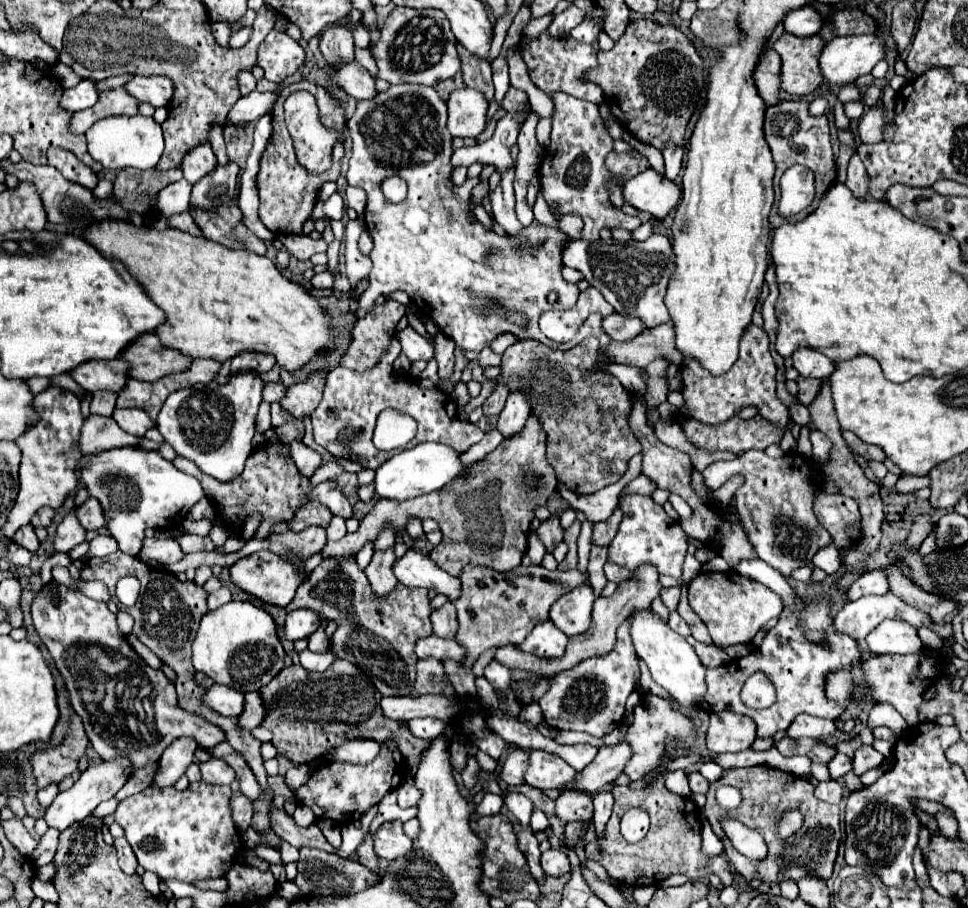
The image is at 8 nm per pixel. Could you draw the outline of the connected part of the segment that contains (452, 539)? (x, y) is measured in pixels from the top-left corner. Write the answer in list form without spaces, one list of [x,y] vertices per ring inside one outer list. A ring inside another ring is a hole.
[[[529,416],[523,432],[515,438],[503,440],[499,448],[495,448],[483,462],[475,464],[463,476],[457,476],[445,488],[435,490],[431,494],[423,494],[419,498],[411,498],[411,502],[387,502],[377,500],[371,512],[361,520],[359,530],[343,536],[337,542],[327,542],[321,556],[323,558],[355,558],[357,552],[367,544],[375,542],[379,532],[385,526],[391,526],[395,534],[406,531],[409,518],[419,520],[435,520],[441,526],[443,540],[437,548],[433,548],[431,560],[447,570],[451,576],[457,576],[465,564],[483,564],[491,566],[499,572],[513,570],[521,566],[521,558],[527,550],[529,524],[533,520],[533,508],[547,502],[547,498],[557,488],[555,470],[545,460],[545,432],[539,426],[535,416]],[[525,476],[535,476],[537,486],[527,486]],[[467,550],[473,550],[473,560],[467,556]]]

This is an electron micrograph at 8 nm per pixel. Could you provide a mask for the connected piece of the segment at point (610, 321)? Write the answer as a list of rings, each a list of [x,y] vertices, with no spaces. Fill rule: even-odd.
[[[611,314],[611,316],[603,318],[603,328],[605,328],[605,332],[607,332],[613,340],[617,340],[617,342],[633,340],[635,336],[639,336],[641,332],[647,330],[647,326],[643,324],[641,318],[621,316],[621,314]]]

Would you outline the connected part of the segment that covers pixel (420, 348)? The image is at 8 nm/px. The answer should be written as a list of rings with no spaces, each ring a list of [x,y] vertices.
[[[411,326],[405,328],[405,330],[399,330],[397,340],[399,340],[401,348],[403,348],[403,354],[411,362],[415,362],[415,360],[431,360],[433,358],[433,346],[423,336],[419,336]]]

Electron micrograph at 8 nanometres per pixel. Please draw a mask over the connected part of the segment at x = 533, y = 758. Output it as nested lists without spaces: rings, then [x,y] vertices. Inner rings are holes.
[[[531,750],[529,768],[525,772],[525,782],[537,788],[561,788],[565,782],[575,778],[577,770],[563,762],[557,754],[545,750]]]

